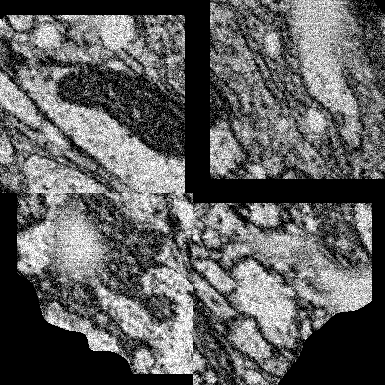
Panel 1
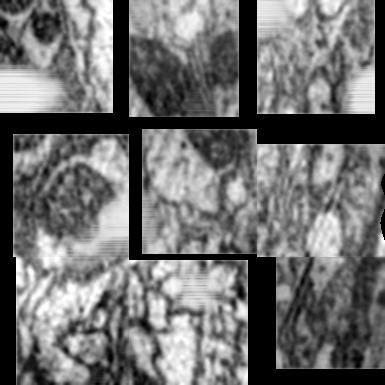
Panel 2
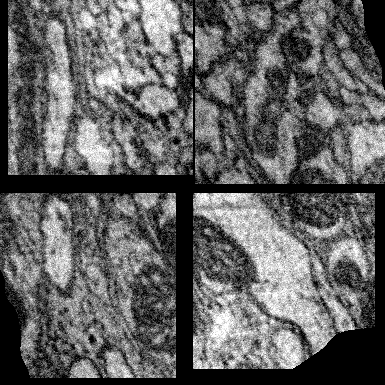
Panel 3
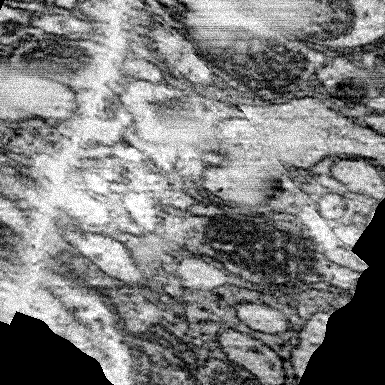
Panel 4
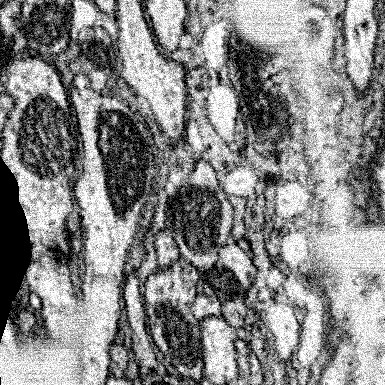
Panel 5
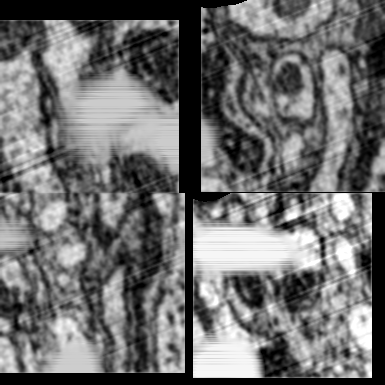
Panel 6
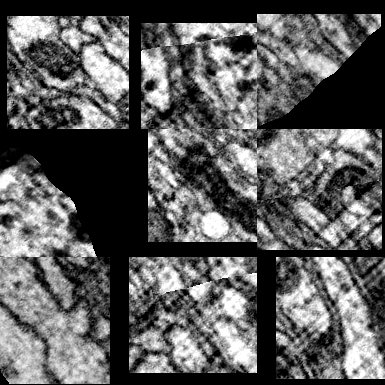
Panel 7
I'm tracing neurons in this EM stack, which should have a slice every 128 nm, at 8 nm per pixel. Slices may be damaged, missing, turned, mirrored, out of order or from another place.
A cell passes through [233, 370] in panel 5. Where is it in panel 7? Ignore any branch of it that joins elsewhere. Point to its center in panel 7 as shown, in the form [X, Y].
[108, 74]

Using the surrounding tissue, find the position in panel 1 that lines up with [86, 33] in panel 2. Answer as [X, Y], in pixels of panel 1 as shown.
[22, 106]

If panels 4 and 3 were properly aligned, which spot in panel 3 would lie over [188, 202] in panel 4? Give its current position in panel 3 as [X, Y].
[150, 220]

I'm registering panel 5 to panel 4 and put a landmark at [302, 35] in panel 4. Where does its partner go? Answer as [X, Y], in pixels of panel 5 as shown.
[74, 123]

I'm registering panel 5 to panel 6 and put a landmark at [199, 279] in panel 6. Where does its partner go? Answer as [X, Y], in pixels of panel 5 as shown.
[57, 45]

